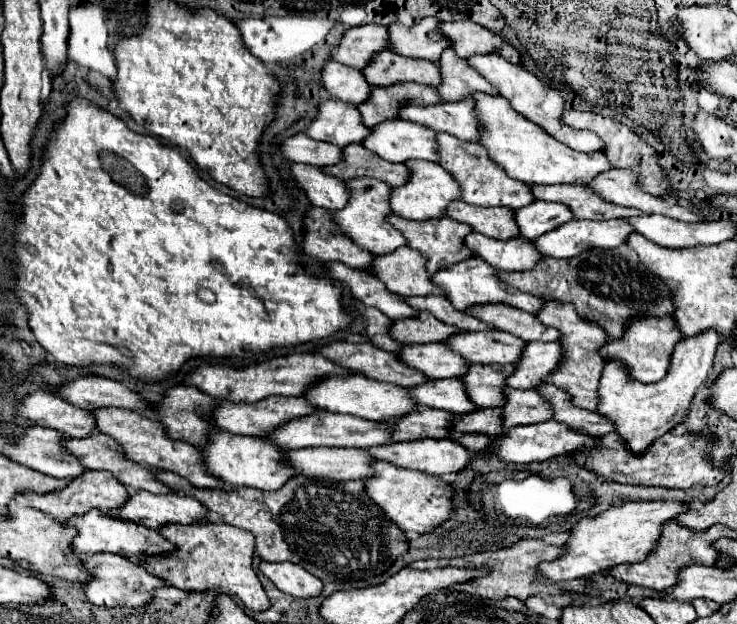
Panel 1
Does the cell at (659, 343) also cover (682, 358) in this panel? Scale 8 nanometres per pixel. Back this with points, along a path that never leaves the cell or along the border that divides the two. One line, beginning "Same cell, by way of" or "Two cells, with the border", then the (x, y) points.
Two cells, with the border (647, 383), (656, 383), (665, 377), (670, 367), (674, 348), (686, 338)

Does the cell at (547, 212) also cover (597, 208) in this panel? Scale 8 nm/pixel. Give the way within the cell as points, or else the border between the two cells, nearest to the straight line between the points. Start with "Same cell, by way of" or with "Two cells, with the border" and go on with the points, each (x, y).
Two cells, with the border (536, 200), (565, 203), (566, 206), (570, 207), (570, 210), (573, 212), (574, 218)

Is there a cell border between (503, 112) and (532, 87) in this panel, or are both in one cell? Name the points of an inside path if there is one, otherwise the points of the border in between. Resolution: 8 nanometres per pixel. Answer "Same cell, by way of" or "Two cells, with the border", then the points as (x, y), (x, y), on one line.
Two cells, with the border (499, 94), (509, 101), (511, 107), (517, 113), (530, 119), (556, 139)

